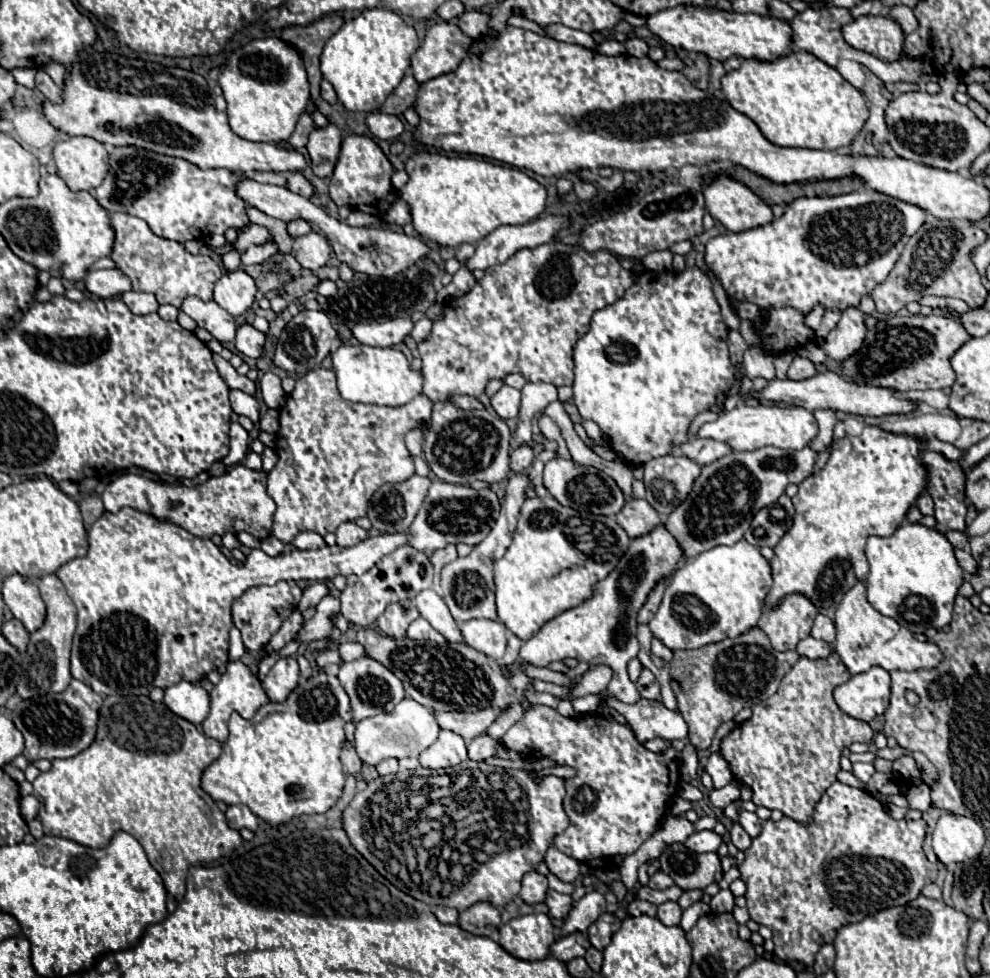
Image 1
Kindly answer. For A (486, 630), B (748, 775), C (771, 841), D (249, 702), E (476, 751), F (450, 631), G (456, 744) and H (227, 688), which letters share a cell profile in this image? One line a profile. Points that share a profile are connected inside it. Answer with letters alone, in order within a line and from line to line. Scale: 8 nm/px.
A
B
C
D H
E
F
G

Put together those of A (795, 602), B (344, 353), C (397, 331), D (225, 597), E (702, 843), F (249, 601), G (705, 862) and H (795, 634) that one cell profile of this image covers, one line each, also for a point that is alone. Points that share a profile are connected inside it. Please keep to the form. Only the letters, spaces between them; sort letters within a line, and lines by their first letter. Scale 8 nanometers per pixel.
A H
B
C
D
E
F
G

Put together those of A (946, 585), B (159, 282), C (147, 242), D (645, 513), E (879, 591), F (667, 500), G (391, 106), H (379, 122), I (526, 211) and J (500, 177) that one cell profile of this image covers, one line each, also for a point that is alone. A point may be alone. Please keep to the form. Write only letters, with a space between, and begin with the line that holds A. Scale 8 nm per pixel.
A E
B C
D
F
G
H
I J

